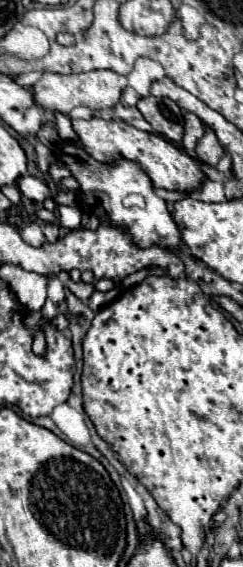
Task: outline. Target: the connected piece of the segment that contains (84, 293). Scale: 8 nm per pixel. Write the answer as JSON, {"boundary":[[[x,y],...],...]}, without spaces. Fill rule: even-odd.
{"boundary":[[[59,277],[61,281],[63,281],[63,285],[73,293],[73,295],[77,295],[81,301],[89,301],[89,297],[93,295],[93,291],[95,291],[95,285],[93,283],[73,283],[71,281],[71,277]]]}

